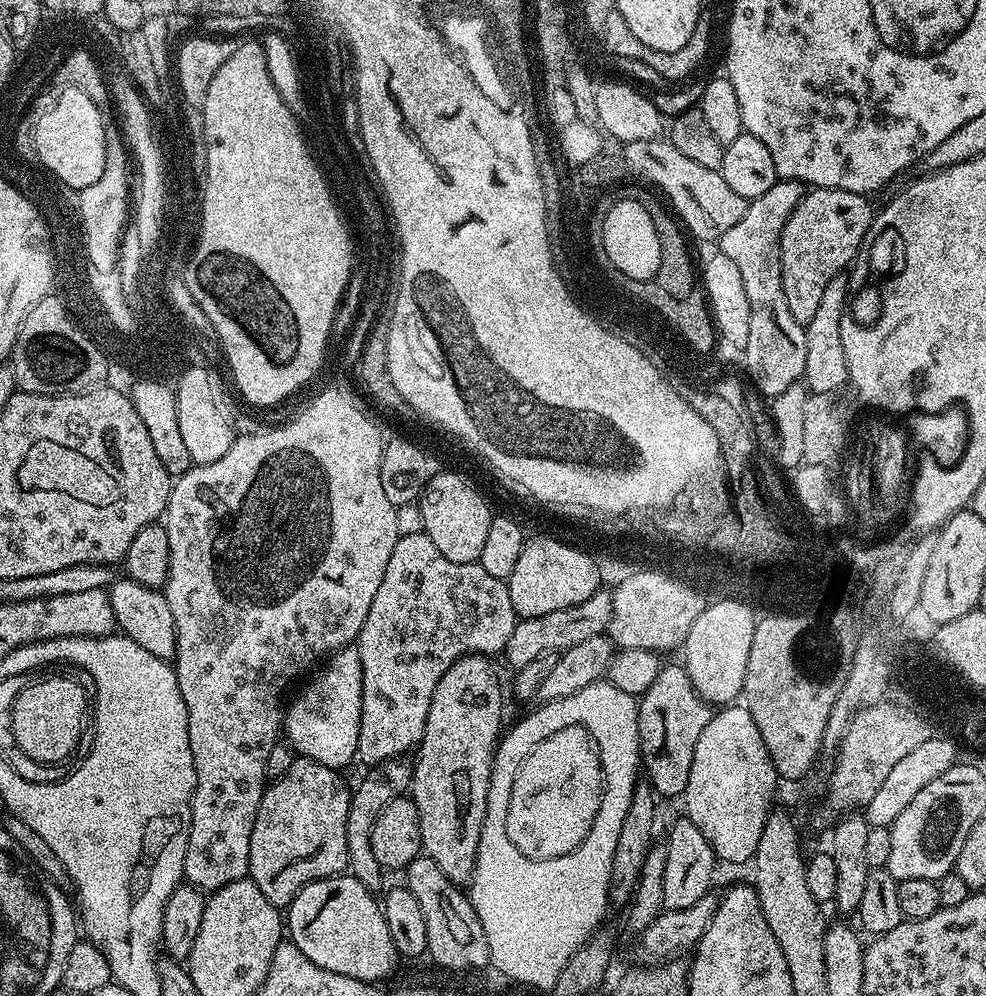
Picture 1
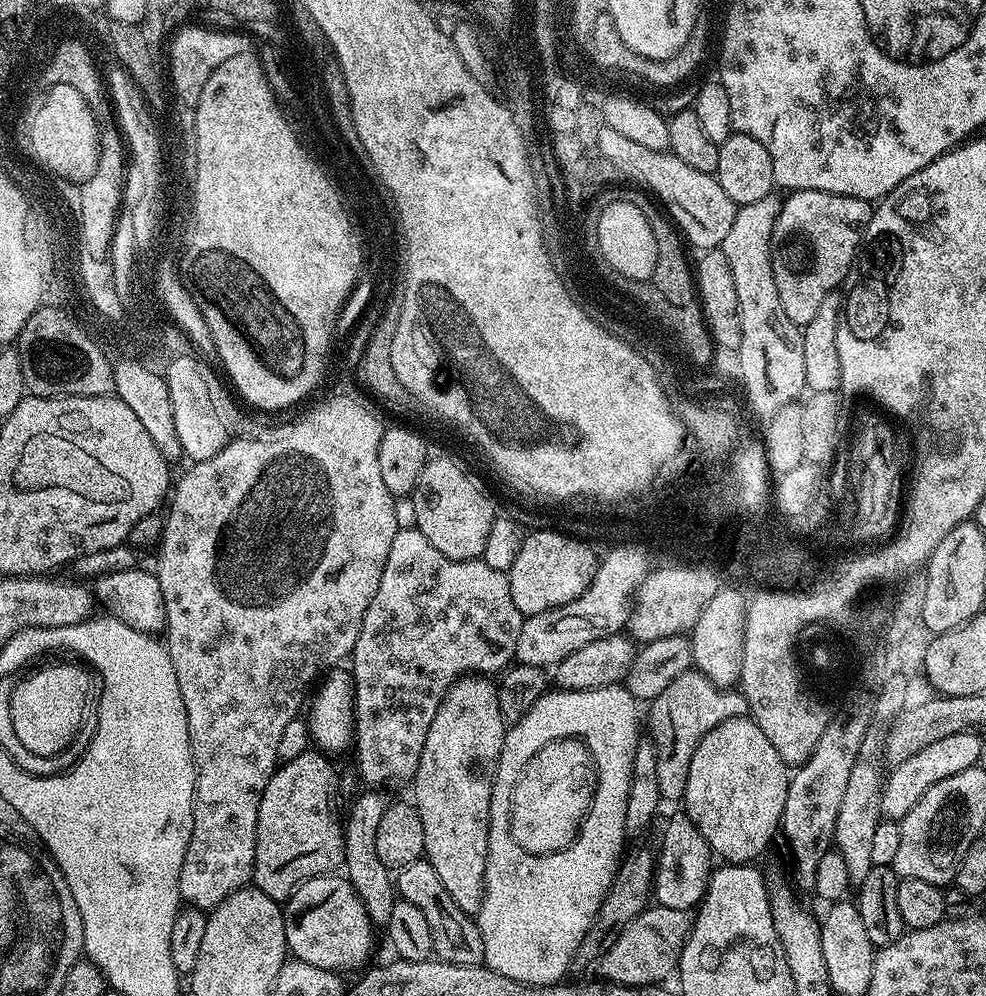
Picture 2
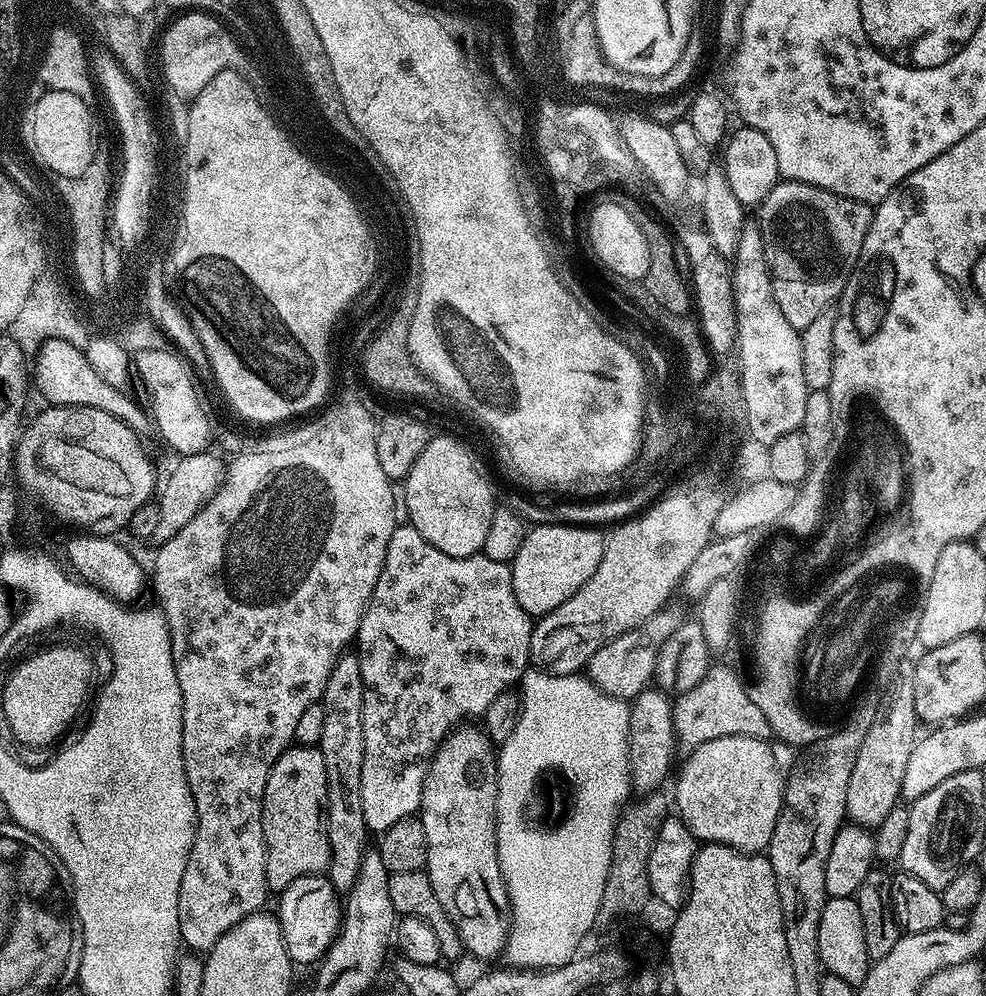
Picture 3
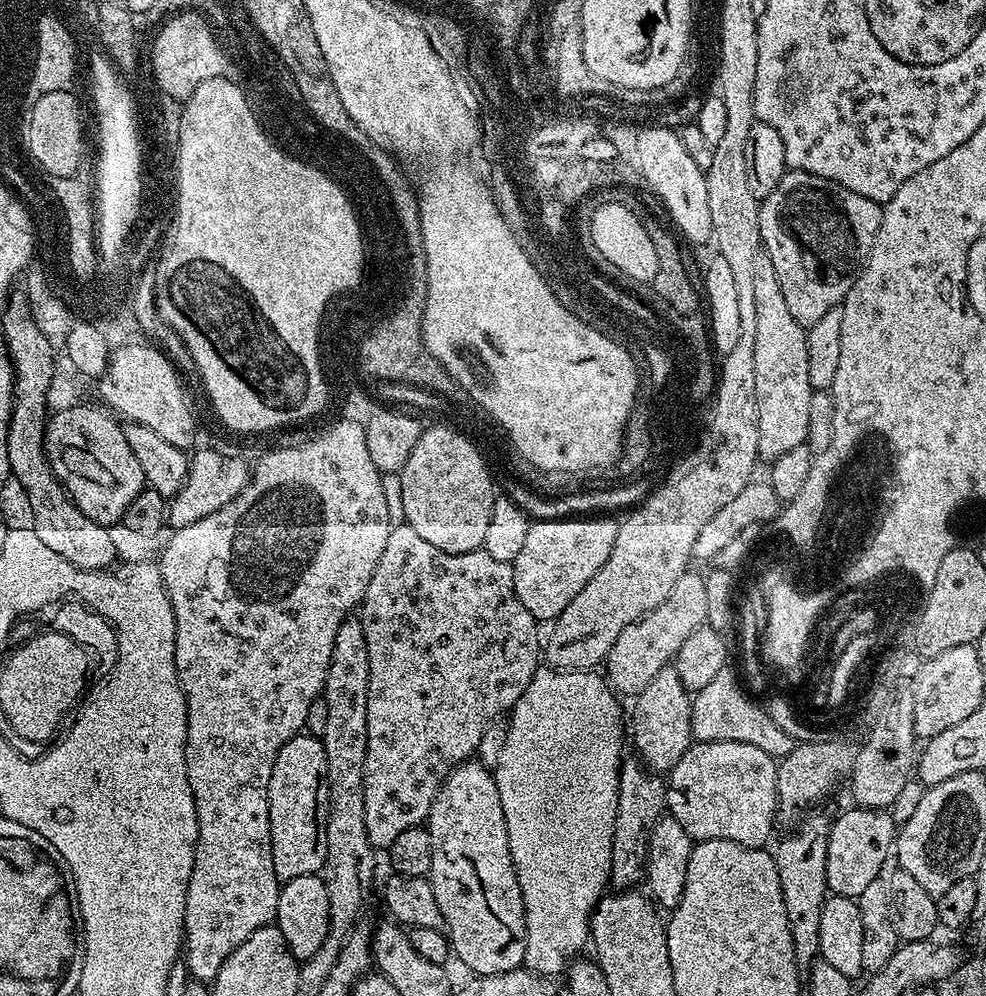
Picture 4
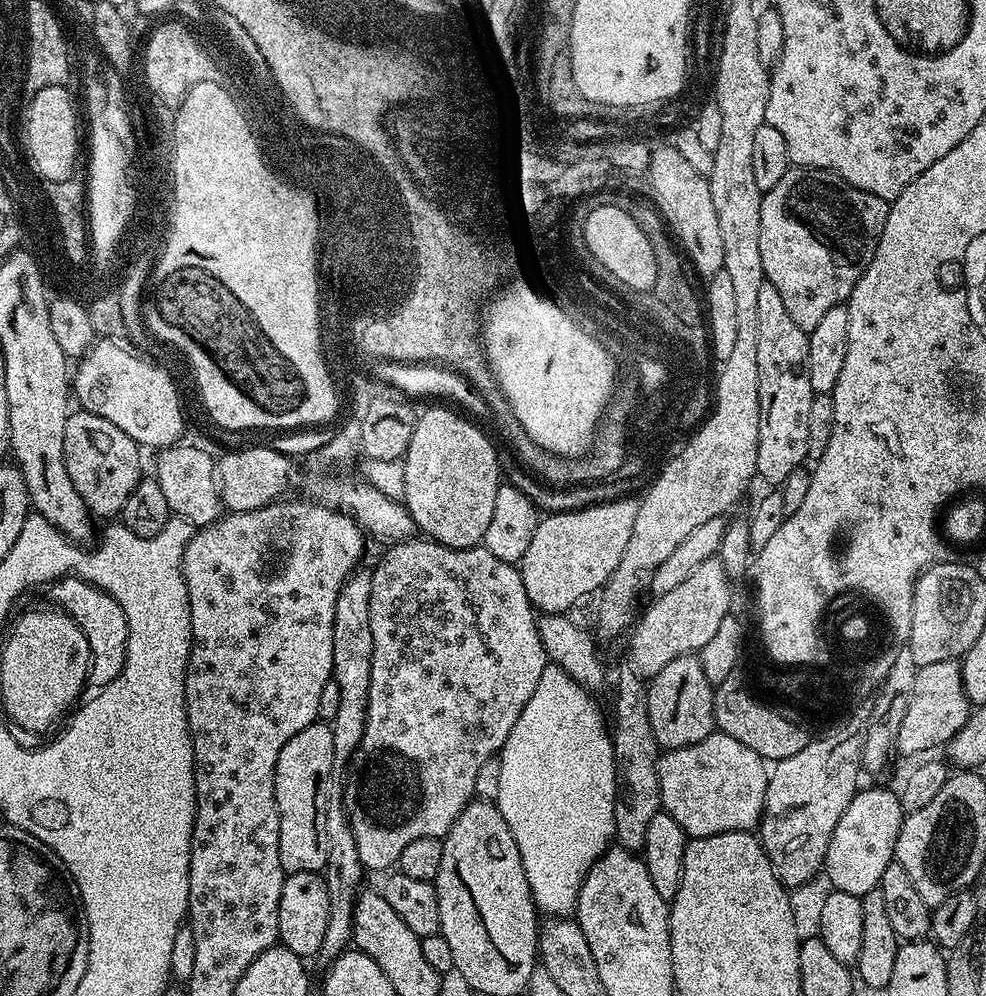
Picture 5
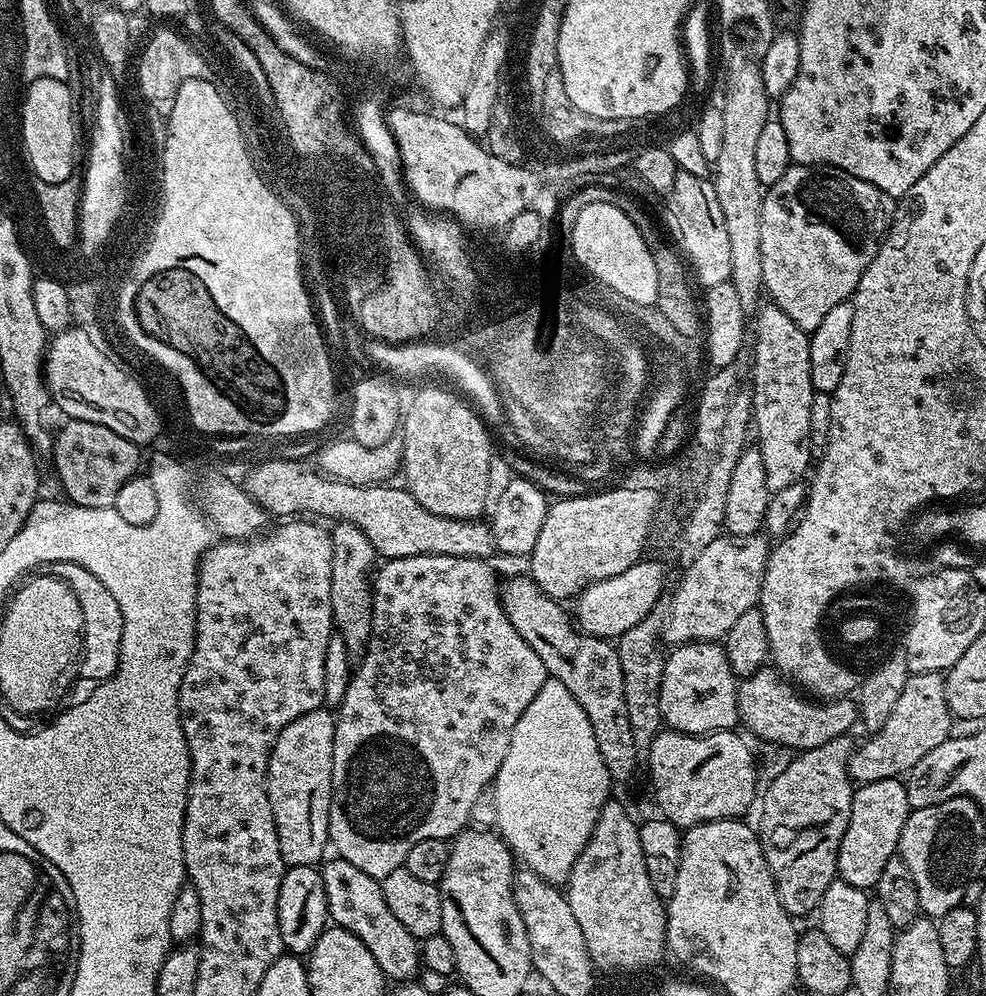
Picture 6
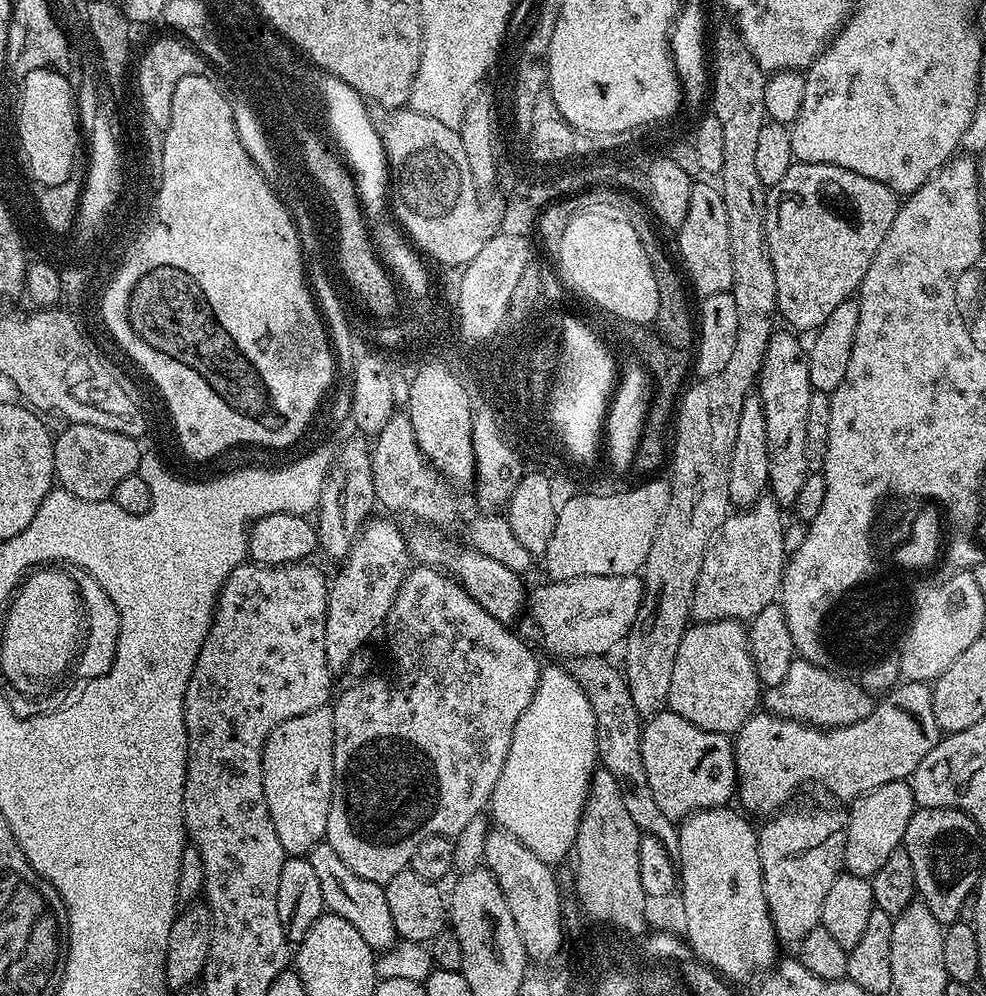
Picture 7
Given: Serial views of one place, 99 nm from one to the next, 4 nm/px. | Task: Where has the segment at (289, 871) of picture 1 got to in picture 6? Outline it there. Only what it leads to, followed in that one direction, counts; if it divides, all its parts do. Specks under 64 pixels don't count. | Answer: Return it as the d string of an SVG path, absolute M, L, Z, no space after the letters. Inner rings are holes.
M321 706L294 718L278 734L268 763L268 797L278 830L278 850L288 866L319 865L329 851L328 815L332 801L332 763L336 717Z

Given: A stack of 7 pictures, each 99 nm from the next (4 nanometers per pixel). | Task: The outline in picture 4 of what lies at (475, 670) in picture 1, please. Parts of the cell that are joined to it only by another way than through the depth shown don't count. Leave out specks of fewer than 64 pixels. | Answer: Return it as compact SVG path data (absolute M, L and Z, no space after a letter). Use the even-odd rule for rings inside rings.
M476 758L466 760L464 763L456 765L444 780L444 785L440 788L439 794L434 798L432 809L426 821L426 827L430 834L430 846L432 847L432 870L430 879L432 889L434 890L434 899L438 901L438 910L442 910L444 928L447 929L446 935L455 959L457 956L457 958L469 968L469 973L478 976L506 974L507 972L513 972L515 968L521 967L521 965L524 964L524 951L526 950L526 942L524 939L528 937L528 931L526 930L526 922L524 921L522 894L518 886L514 862L510 858L510 842L506 834L506 818L502 814L502 798L498 794L495 775L493 775L489 769L485 768L484 765L480 763L479 759Z

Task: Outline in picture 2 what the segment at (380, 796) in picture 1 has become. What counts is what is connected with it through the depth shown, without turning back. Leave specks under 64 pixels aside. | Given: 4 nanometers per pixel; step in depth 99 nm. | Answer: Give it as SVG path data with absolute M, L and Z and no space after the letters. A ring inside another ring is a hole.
M376 790L365 791L365 796L360 796L356 800L356 805L352 808L352 813L346 816L346 825L344 829L344 863L343 871L346 878L351 882L352 888L358 894L362 906L366 908L366 914L372 921L373 925L387 925L390 918L390 910L394 910L398 893L394 887L394 876L390 869L378 858L378 825L382 823L382 814L388 809L389 801L383 800L381 793Z

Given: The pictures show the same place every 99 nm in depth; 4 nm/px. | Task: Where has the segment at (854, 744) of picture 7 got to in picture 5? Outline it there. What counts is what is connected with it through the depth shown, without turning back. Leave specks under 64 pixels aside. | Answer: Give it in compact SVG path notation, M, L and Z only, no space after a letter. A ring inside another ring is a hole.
M957 661L934 662L934 666L916 668L914 686L908 692L906 714L896 735L895 751L904 756L916 756L919 752L928 752L931 748L938 747L939 744L940 747L947 745L954 734L962 730L969 715L968 695Z

